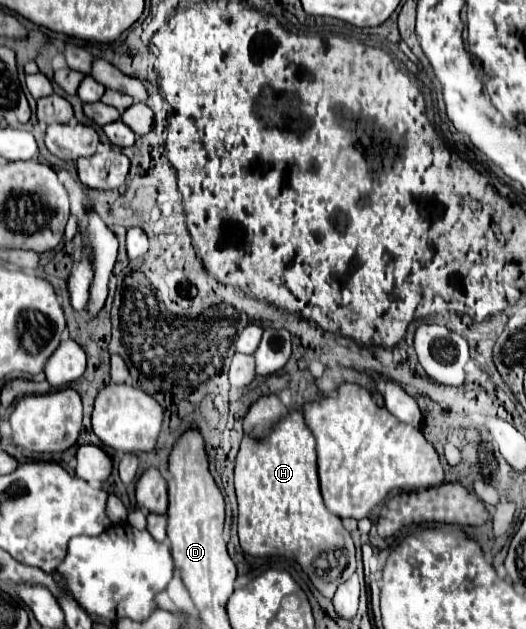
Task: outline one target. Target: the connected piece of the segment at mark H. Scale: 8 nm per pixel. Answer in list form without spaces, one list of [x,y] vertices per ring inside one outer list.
[[[290,411],[262,437],[244,433],[234,475],[240,547],[254,557],[278,555],[298,561],[314,587],[326,599],[332,599],[338,585],[356,571],[356,549],[342,519],[330,513],[322,501],[316,473],[316,439],[304,415]]]

